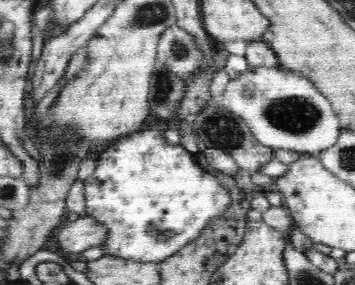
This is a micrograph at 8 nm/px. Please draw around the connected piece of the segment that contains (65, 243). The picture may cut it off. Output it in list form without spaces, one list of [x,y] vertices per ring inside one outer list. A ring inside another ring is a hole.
[[[86,214],[72,222],[64,221],[53,233],[59,250],[65,254],[77,254],[91,246],[99,246],[108,234],[109,227],[105,223]]]

